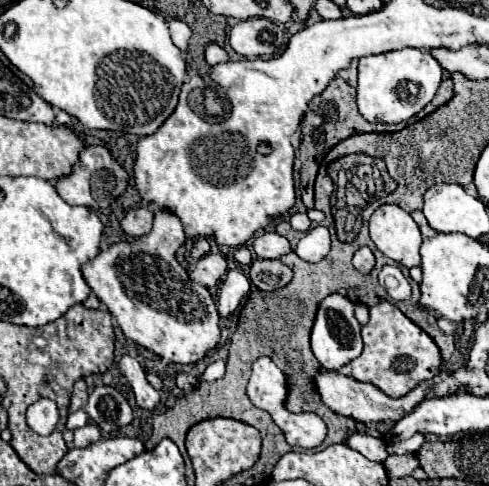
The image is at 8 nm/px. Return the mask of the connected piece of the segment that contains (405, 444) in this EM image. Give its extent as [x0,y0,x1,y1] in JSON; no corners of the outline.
[386,435,424,455]

